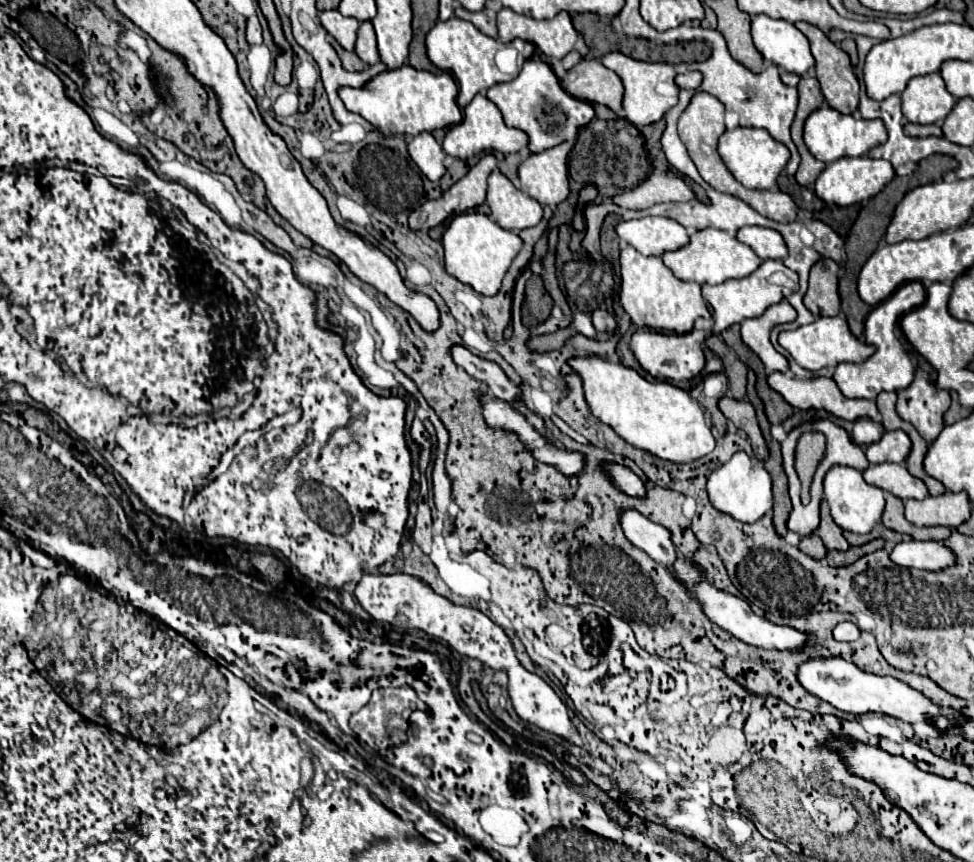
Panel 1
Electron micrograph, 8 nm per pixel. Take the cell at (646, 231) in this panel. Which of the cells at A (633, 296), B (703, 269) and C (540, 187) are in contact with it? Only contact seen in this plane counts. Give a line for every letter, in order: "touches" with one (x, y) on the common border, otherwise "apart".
A: touches (638, 251)
B: touches (676, 248)
C: apart

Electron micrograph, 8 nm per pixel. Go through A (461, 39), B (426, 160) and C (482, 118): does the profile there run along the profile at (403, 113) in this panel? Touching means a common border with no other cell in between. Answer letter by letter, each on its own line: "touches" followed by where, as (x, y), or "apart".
A: touches (456, 84)
B: touches (419, 132)
C: touches (457, 122)

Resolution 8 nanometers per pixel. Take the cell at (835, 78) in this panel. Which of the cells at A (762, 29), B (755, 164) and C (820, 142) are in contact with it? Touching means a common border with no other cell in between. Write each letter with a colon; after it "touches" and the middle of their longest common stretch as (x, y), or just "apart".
A: touches (809, 44)
B: apart
C: touches (839, 110)

